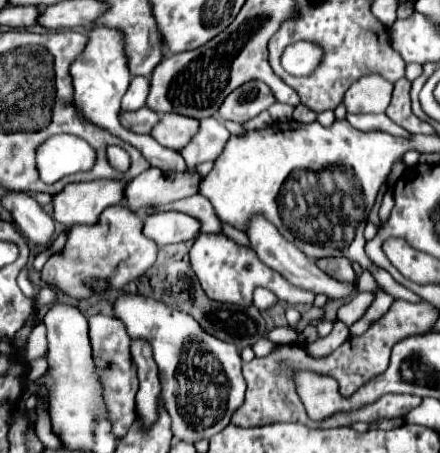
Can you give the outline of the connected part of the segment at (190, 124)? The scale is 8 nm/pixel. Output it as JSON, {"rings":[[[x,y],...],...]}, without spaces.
{"rings":[[[166,113],[162,115],[160,123],[150,131],[150,135],[164,147],[180,151],[198,131],[198,121],[186,115]]]}

